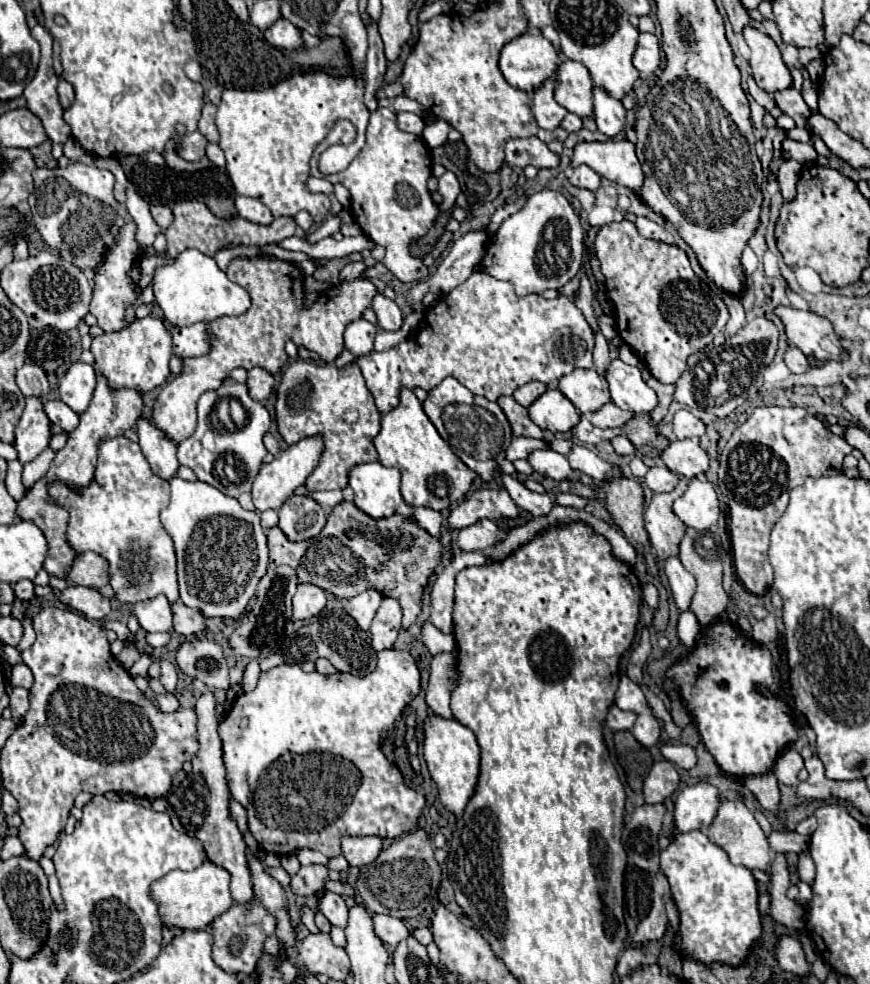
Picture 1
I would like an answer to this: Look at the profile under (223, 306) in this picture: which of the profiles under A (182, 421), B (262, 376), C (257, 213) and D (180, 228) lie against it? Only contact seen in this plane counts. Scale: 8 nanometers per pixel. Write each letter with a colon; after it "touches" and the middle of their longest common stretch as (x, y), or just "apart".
A: touches (247, 293)
B: apart
C: apart
D: touches (195, 249)

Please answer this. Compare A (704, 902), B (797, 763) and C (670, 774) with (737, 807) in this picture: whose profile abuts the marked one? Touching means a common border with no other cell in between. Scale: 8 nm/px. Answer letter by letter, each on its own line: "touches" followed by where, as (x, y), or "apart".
A: touches (726, 854)
B: apart
C: apart

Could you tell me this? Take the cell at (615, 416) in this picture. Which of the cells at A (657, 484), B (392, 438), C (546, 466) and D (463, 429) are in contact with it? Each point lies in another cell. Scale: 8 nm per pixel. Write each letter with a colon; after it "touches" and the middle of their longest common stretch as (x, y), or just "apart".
A: apart
B: apart
C: apart
D: apart

